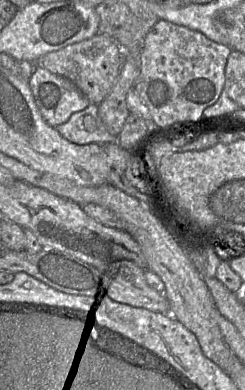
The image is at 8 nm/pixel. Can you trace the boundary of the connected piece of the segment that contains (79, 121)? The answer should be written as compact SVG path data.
M90 103L84 110L76 112L63 124L55 127L66 140L80 145L115 142L100 120L98 105Z

